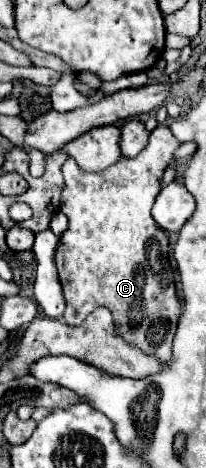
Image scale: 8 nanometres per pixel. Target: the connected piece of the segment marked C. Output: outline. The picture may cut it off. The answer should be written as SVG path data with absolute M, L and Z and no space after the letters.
M157 126L151 132L149 144L145 150L133 158L121 158L121 162L101 170L101 172L87 172L69 158L63 166L65 186L61 195L60 210L69 218L69 226L63 232L59 246L57 246L57 270L59 280L63 286L63 294L67 300L65 308L65 322L69 326L81 324L89 312L97 306L105 306L111 310L115 320L117 336L121 336L127 344L137 346L149 356L159 358L165 364L171 356L171 342L177 328L177 318L181 314L181 304L177 300L177 290L173 282L173 272L167 262L169 254L169 240L167 234L155 224L151 216L151 208L155 196L161 190L163 170L173 162L173 152L179 148L177 138L171 134L167 126Z

